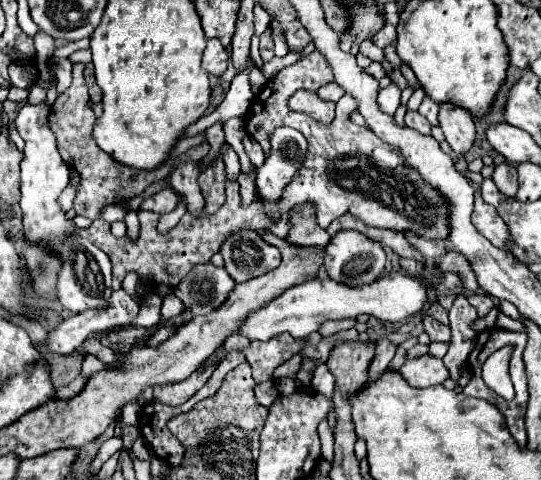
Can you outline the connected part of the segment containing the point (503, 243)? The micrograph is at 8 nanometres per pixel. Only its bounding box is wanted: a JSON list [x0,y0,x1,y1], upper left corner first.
[472,183,510,249]

